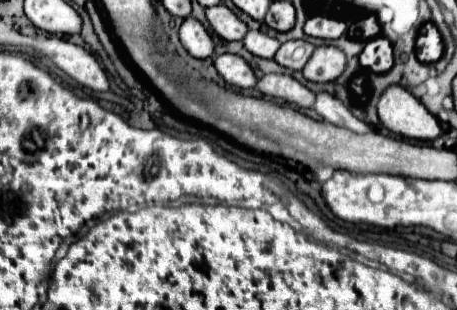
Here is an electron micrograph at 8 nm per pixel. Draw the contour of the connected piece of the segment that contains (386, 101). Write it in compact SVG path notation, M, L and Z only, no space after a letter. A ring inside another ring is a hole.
M391 85L381 93L379 119L391 131L405 139L431 141L441 135L441 125L435 115L431 115L419 99L411 95L411 91L401 89L399 85Z

